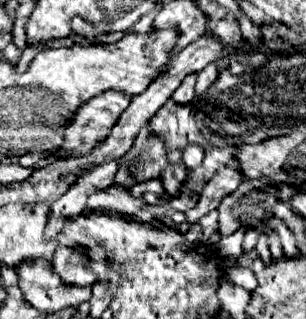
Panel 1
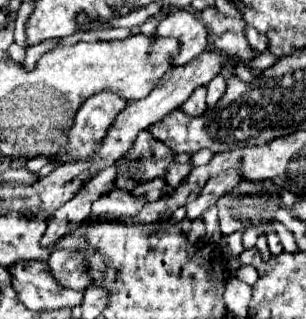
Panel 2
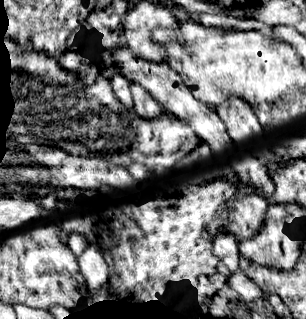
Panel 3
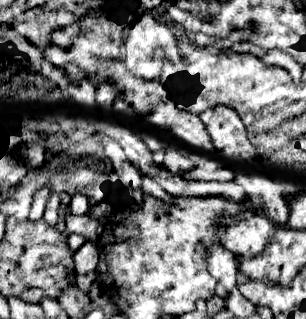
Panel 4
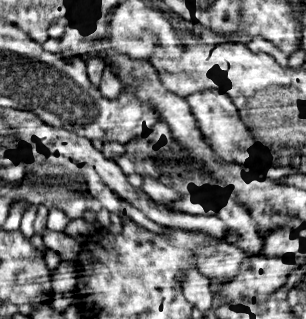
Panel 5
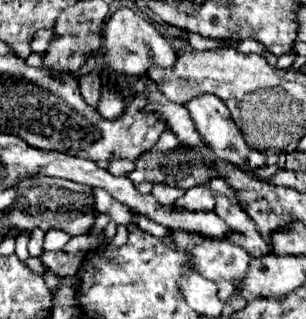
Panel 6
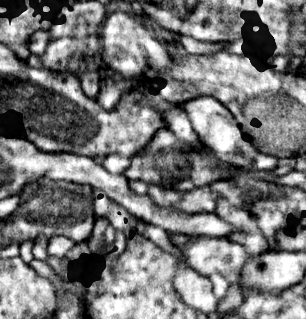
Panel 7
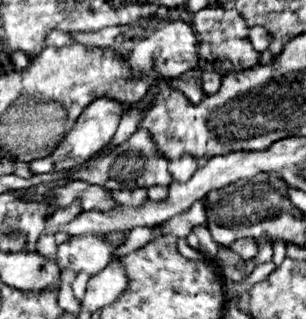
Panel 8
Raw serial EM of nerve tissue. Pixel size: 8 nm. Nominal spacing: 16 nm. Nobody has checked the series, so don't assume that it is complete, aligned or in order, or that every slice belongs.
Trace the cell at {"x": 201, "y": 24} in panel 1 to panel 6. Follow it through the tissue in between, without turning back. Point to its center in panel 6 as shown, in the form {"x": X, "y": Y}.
{"x": 130, "y": 42}

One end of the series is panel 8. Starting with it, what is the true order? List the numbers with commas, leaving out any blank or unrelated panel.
8, 7, 6, 5, 4, 3, 2, 1

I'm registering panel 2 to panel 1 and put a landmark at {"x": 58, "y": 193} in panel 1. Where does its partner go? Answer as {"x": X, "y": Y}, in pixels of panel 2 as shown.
{"x": 62, "y": 199}

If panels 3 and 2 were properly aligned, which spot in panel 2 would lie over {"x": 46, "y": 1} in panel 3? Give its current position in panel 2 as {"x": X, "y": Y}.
{"x": 291, "y": 5}

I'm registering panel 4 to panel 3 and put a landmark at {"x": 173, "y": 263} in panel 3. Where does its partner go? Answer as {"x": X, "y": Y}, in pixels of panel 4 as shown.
{"x": 169, "y": 277}

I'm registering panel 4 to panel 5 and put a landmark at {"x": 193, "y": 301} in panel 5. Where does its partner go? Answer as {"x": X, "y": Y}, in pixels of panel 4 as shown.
{"x": 217, "y": 276}

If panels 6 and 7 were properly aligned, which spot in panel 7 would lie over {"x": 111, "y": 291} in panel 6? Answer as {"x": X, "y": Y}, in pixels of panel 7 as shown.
{"x": 113, "y": 303}

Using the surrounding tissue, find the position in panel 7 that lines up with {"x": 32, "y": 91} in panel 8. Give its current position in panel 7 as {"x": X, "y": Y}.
{"x": 273, "y": 90}

